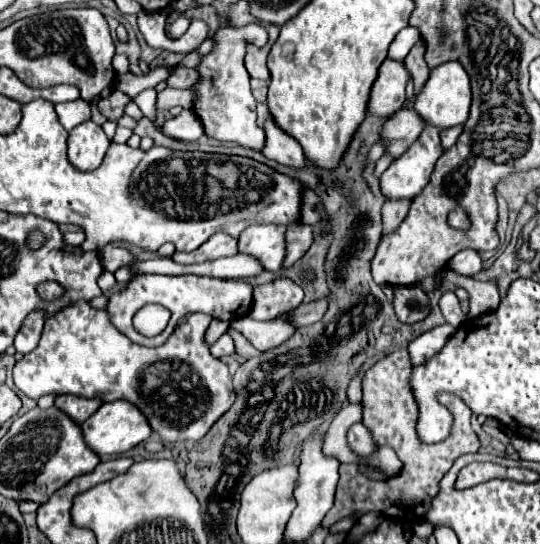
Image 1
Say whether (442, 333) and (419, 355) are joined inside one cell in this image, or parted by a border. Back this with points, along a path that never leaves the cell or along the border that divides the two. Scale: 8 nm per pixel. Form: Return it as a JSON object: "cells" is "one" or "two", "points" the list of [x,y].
{"cells":"one","points":[[428,341]]}

